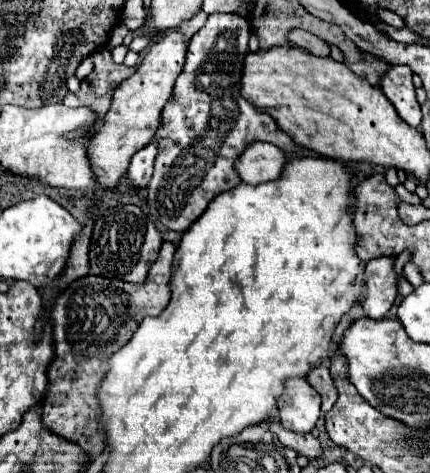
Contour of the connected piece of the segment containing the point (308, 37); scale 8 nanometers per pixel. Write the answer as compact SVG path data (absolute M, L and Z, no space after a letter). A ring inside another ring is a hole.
M291 30L289 40L291 40L291 44L295 44L295 46L299 46L299 48L303 48L315 56L329 56L329 52L331 52L329 42L317 38L315 34L309 34L305 30Z

